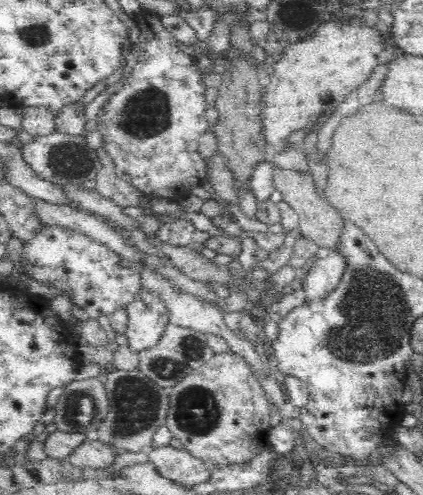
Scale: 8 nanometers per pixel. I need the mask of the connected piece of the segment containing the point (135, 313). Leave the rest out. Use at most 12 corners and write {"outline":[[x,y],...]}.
{"outline":[[142,289],[126,310],[125,336],[141,353],[169,324],[162,300]]}

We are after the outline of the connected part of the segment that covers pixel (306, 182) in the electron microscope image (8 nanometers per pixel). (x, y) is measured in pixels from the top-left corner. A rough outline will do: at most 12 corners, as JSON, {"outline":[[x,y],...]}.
{"outline":[[275,167],[273,185],[299,214],[299,230],[336,248],[338,209],[318,196],[311,173]]}

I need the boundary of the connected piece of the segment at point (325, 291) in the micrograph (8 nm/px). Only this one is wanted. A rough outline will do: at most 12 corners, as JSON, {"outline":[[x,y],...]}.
{"outline":[[335,251],[316,258],[301,286],[306,301],[325,300],[346,262]]}

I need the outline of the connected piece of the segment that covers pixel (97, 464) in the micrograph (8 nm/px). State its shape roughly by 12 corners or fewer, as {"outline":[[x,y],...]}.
{"outline":[[87,439],[67,458],[77,469],[104,468],[114,462],[113,447]]}

